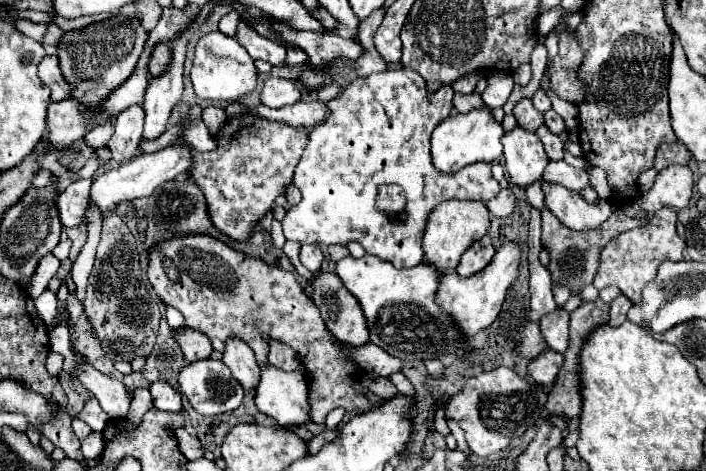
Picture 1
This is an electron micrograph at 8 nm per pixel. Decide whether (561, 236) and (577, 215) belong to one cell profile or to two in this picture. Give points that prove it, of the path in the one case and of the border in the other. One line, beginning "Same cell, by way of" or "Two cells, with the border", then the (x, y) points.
Two cells, with the border (546, 208), (564, 226), (570, 227), (575, 231), (591, 230), (592, 228), (600, 227), (614, 212)

